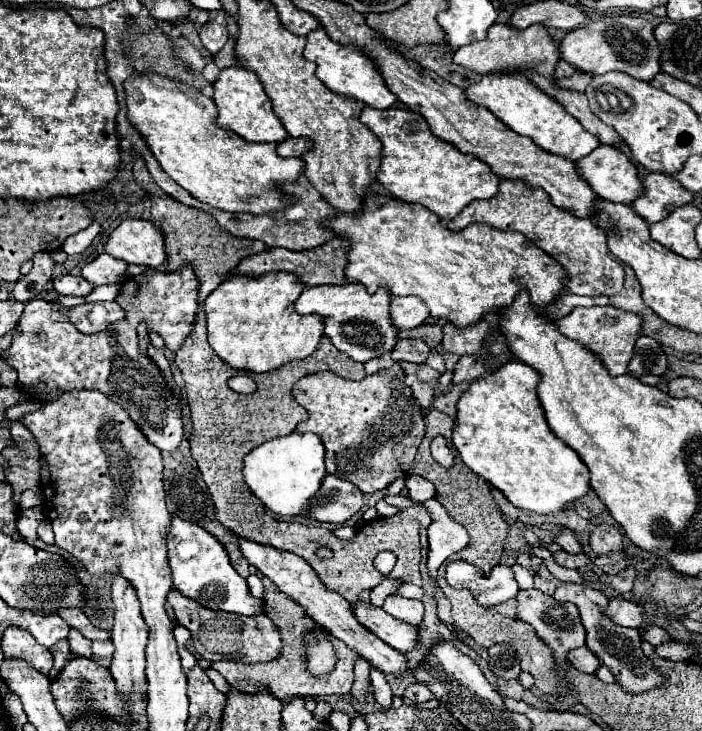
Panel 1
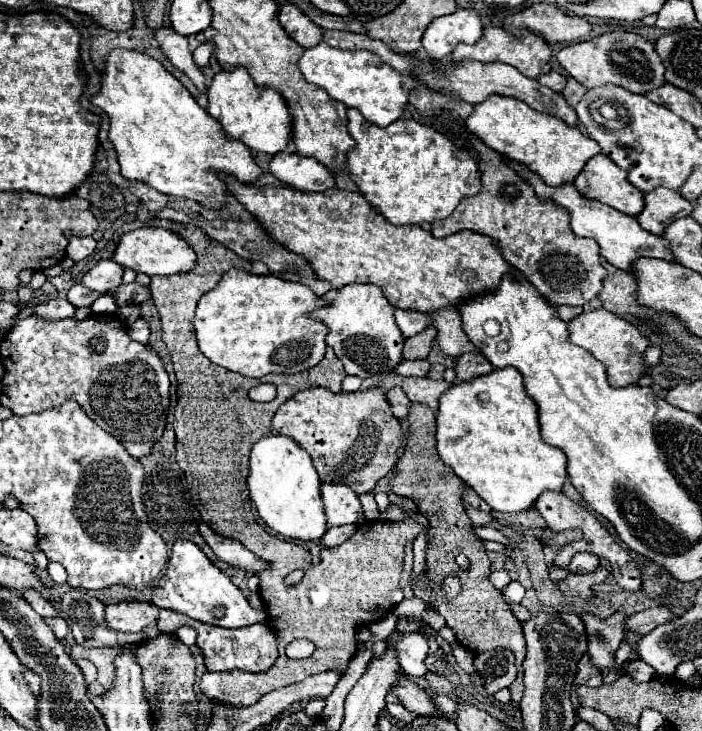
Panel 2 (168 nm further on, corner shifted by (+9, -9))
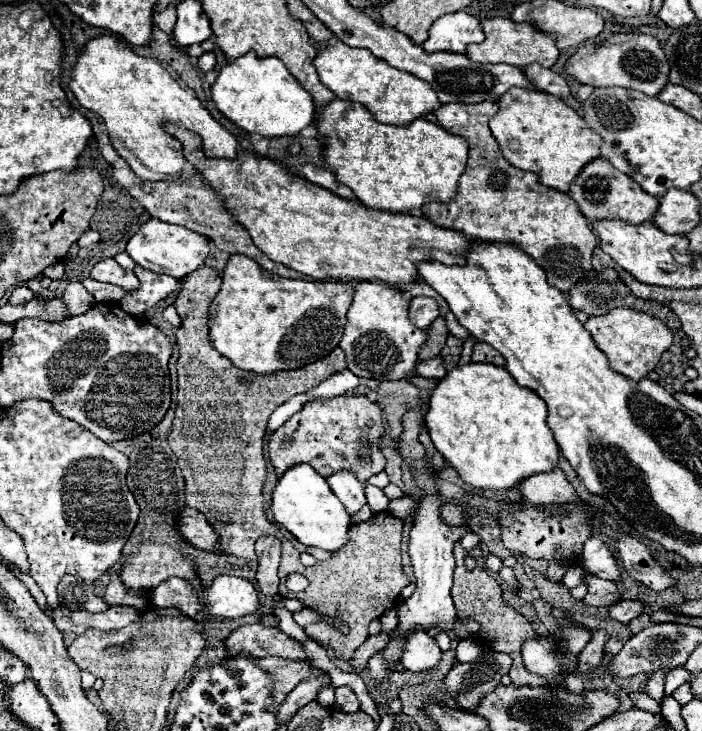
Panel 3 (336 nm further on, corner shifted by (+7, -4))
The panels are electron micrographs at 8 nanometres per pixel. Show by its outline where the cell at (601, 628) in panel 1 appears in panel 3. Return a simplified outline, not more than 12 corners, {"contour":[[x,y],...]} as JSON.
{"contour":[[620,600],[612,606],[612,618],[628,624],[642,614],[638,600]]}

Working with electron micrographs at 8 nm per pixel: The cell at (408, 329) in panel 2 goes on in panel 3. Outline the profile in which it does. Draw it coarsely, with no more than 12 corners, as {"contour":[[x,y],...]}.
{"contour":[[412,298],[408,318],[428,328],[438,316],[434,298]]}

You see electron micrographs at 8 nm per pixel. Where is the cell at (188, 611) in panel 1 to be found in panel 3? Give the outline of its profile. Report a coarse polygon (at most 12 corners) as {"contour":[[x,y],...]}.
{"contour":[[240,626],[228,634],[228,656],[308,660],[280,628]]}

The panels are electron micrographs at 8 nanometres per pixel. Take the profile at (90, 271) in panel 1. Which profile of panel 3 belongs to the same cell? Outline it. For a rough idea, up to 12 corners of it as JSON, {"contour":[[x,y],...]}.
{"contour":[[114,258],[100,260],[90,276],[128,290],[140,288],[136,274]]}

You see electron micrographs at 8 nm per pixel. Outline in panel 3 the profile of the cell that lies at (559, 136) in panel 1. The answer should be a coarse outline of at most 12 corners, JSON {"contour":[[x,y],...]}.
{"contour":[[510,88],[490,130],[512,166],[568,192],[600,136],[540,90]]}

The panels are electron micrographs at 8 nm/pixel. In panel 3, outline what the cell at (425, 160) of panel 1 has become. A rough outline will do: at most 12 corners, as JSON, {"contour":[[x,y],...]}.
{"contour":[[358,102],[314,118],[324,160],[366,208],[456,196],[468,142],[380,124]]}

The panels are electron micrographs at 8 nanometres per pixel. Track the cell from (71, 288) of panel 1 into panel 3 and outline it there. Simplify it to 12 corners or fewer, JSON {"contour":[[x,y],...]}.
{"contour":[[86,278],[96,302],[120,302],[132,290]]}

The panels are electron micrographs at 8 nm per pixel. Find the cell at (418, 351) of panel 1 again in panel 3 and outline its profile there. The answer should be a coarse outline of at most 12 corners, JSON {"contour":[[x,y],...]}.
{"contour":[[442,356],[418,362],[416,374],[424,378],[444,378]]}

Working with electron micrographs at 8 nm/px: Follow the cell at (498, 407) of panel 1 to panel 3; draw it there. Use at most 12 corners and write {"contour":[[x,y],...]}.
{"contour":[[494,364],[430,394],[436,450],[480,490],[558,466],[544,400]]}

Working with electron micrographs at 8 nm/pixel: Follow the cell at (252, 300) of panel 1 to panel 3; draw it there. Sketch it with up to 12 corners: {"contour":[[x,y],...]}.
{"contour":[[234,254],[208,310],[240,370],[338,346],[352,284],[280,278]]}

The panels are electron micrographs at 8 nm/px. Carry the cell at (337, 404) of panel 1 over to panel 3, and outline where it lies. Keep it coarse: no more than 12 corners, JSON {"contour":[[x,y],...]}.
{"contour":[[318,398],[268,440],[280,476],[306,462],[360,482],[386,466],[382,408]]}

